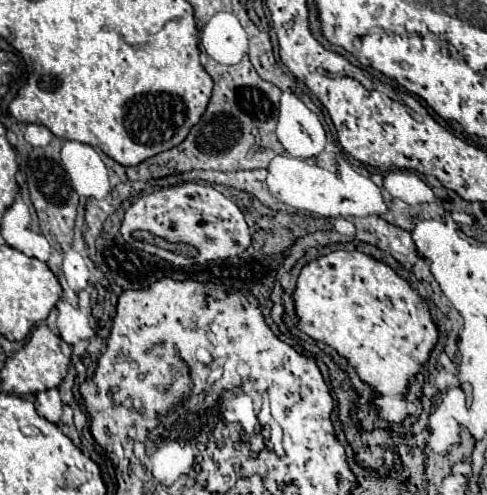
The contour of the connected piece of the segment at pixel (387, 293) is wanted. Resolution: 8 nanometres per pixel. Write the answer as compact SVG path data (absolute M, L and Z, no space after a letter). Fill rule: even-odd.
M334 250L308 262L298 274L292 298L298 316L298 328L310 338L332 346L342 358L348 360L358 378L374 390L372 404L378 406L376 416L380 420L388 424L402 424L406 416L410 416L408 400L404 398L410 378L414 378L424 368L430 352L438 344L438 326L432 320L428 302L388 264L360 250Z

